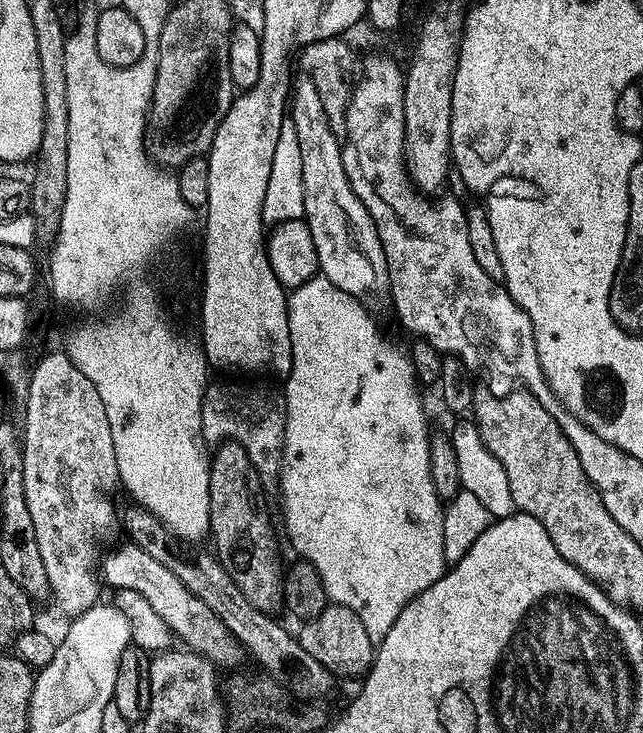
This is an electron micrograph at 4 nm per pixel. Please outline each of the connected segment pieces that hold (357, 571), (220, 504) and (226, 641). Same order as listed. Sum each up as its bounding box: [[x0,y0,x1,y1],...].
[[280,274,446,642],[208,439,284,614],[102,542,242,668]]

